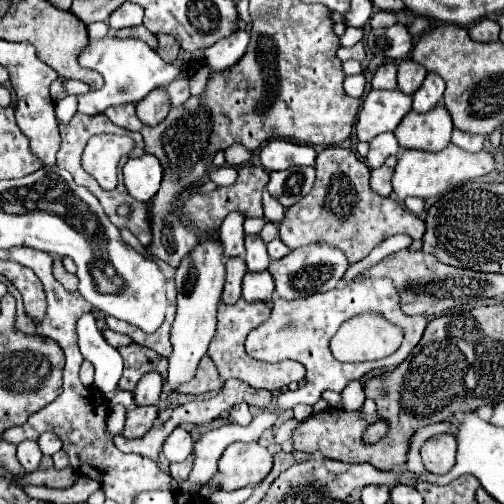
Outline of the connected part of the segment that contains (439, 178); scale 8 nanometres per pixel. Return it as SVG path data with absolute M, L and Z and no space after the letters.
M449 144L441 152L421 152L421 150L401 150L397 166L395 166L395 176L393 176L393 192L395 198L405 200L407 196L419 196L419 198L438 197L446 190L456 188L466 181L481 178L495 170L495 158L491 152L481 150L477 154L459 150L455 144Z

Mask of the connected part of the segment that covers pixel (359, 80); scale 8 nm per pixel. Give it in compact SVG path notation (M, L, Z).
M355 74L355 76L347 76L343 82L343 88L349 96L353 98L361 98L363 88L365 88L365 76L363 74Z

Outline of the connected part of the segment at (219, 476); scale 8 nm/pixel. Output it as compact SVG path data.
M235 442L227 446L219 458L217 472L205 484L207 488L219 486L221 490L239 490L245 486L259 484L273 466L273 454L257 442L243 444Z

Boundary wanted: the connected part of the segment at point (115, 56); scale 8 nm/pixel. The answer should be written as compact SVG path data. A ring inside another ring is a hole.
M107 34L101 40L89 38L89 44L79 52L77 60L81 66L103 74L105 80L105 86L101 90L91 90L89 94L78 97L77 112L81 114L101 114L109 106L127 104L129 100L139 102L153 88L165 88L175 76L185 74L185 70L179 70L177 66L163 62L163 58L155 50L151 50L145 42L121 40L113 34Z

